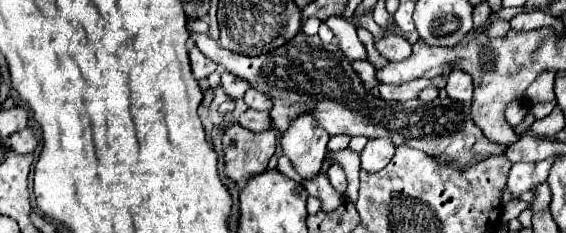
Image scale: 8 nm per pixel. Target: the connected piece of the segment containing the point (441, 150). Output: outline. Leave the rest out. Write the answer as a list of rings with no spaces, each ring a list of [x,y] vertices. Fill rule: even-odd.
[[[299,31],[299,35],[285,45],[259,57],[235,55],[233,51],[219,47],[207,35],[193,35],[193,41],[199,51],[213,59],[219,67],[241,75],[251,83],[251,87],[273,99],[271,119],[277,131],[285,131],[289,121],[309,111],[331,135],[363,135],[369,139],[389,137],[397,145],[421,149],[439,163],[453,163],[461,171],[491,155],[505,153],[505,147],[485,139],[483,131],[473,123],[469,103],[459,103],[449,97],[439,97],[429,103],[419,99],[393,103],[373,97],[363,87],[363,81],[351,69],[351,61],[341,53],[341,49],[335,43],[323,43],[317,35],[309,37]]]

